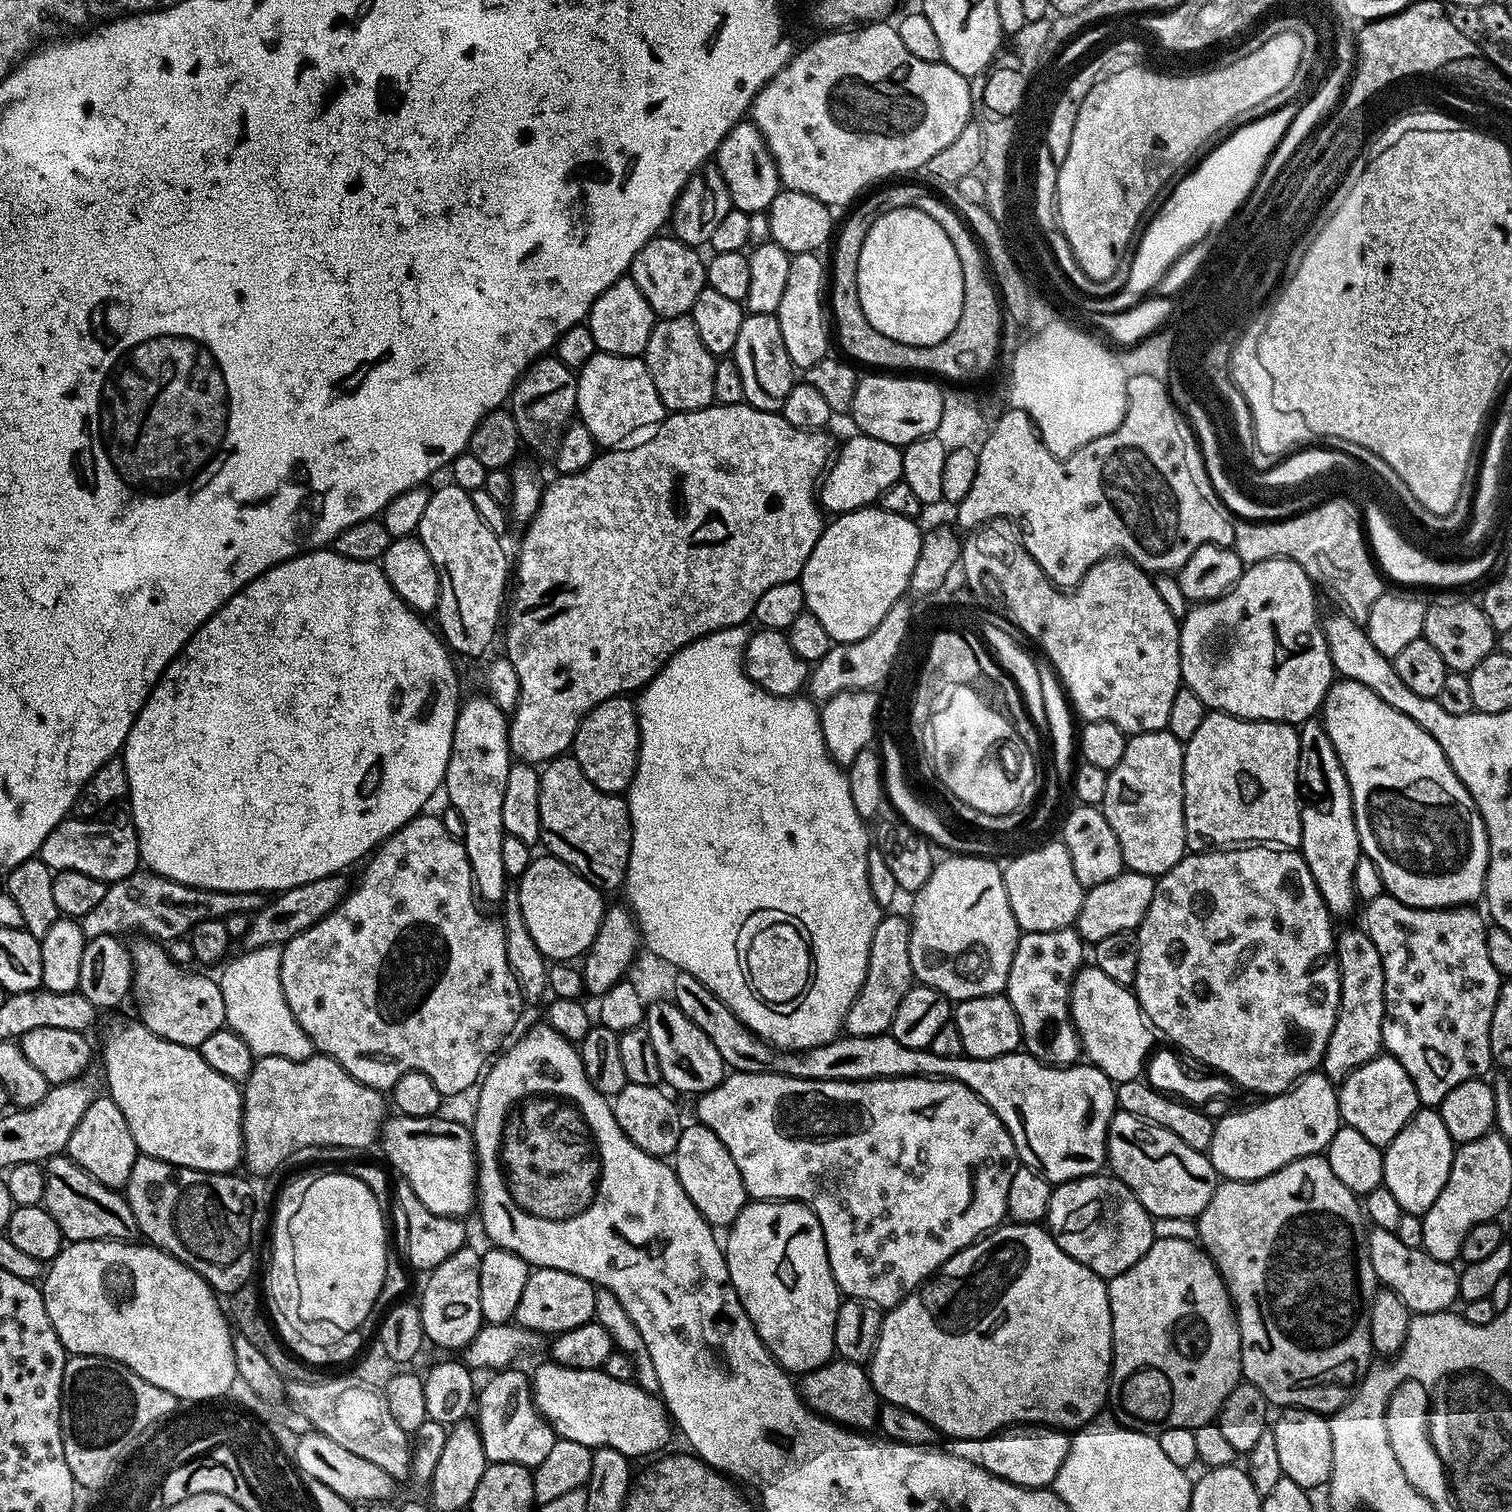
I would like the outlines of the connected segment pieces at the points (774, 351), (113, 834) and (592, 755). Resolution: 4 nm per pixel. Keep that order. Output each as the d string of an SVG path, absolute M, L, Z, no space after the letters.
M748 314L738 330L738 342L734 349L738 374L742 374L742 390L747 403L758 410L780 412L794 383L794 365L786 354L786 342L782 342L782 326L773 314Z
M66 818L42 842L39 860L53 873L78 870L105 882L121 880L141 867L140 843L131 826L107 824L104 818Z
M627 695L611 696L580 721L571 751L576 757L582 774L603 792L627 793L638 766L640 753L640 723L636 717L636 705Z

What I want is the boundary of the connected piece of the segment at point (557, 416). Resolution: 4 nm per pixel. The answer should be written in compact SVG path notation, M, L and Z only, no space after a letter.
M552 354L541 356L521 374L512 388L510 411L525 449L528 447L540 456L555 457L564 429L573 423L577 415L576 377L573 369Z

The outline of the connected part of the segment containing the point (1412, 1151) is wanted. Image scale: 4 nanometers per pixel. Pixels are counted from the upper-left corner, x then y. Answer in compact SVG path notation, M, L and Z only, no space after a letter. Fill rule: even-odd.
M1424 1106L1416 1111L1407 1126L1386 1145L1383 1149L1383 1187L1394 1194L1404 1213L1423 1217L1424 1212L1434 1206L1434 1198L1442 1194L1442 1186L1446 1186L1446 1178L1450 1178L1453 1151L1446 1122L1442 1122L1439 1111L1432 1106Z

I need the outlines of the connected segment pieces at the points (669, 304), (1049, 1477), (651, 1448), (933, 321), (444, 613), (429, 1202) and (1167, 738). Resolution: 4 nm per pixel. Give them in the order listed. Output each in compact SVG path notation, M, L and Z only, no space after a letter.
M657 234L652 237L632 260L630 279L650 302L657 317L683 316L691 313L698 294L706 287L706 260L695 247L683 244L675 235Z
M1009 1426L984 1437L978 1448L978 1462L990 1474L1023 1488L1046 1488L1054 1482L1058 1470L1062 1470L1062 1462L1066 1462L1070 1436L1067 1431L1051 1426Z
M551 1362L538 1365L536 1373L533 1371L530 1379L532 1382L532 1400L536 1404L537 1410L546 1418L546 1422L554 1429L559 1439L570 1439L572 1442L581 1443L582 1446L586 1446L591 1450L597 1448L613 1448L626 1457L635 1458L635 1456L648 1456L651 1452L661 1451L660 1453L663 1453L665 1451L663 1448L667 1446L668 1439L671 1438L672 1432L674 1436L674 1424L669 1417L668 1409L664 1406L663 1399L661 1399L659 1395L653 1394L649 1389L640 1387L639 1383L633 1382L632 1380L620 1381L618 1378L612 1378L599 1368L595 1368L594 1370L574 1370L573 1368L563 1368L562 1365Z
M899 208L883 212L868 227L866 242L862 242L862 254L858 254L858 298L862 306L862 314L866 314L870 326L874 326L874 330L886 334L886 338L894 338L898 342L910 346L934 346L938 342L950 338L950 334L954 334L954 326L958 326L958 318L962 318L964 287L962 286L962 262L958 262L958 250L954 250L954 242L950 242L950 238L946 238L946 230L942 230L942 226L938 226L938 222L934 222L934 218L930 218L930 214L926 214L921 208Z
M445 484L445 488L435 489L430 502L426 502L418 535L426 550L430 550L440 575L439 631L447 647L453 653L480 656L498 636L496 623L500 620L500 607L506 604L504 587L510 584L510 556L508 560L500 545L501 537L495 536L490 526L478 518L470 493L457 484Z
M399 1114L385 1119L382 1131L378 1137L379 1143L384 1143L384 1156L400 1171L399 1175L422 1198L422 1206L426 1210L434 1210L434 1214L467 1217L467 1212L477 1207L476 1194L476 1145L472 1142L472 1130L467 1123L459 1124L456 1120L443 1120L443 1115L414 1118Z
M1166 730L1137 732L1129 739L1122 762L1108 772L1106 798L1102 805L1110 830L1122 846L1122 858L1127 871L1159 878L1186 855L1184 842L1184 744Z

